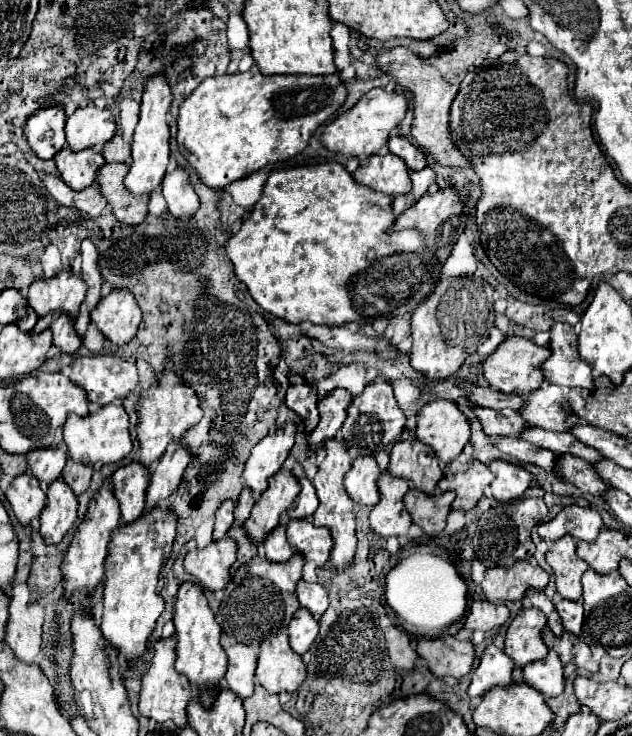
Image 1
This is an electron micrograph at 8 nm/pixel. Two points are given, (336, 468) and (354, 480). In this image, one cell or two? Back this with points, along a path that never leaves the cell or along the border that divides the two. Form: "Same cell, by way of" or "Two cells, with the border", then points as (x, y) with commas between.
Two cells, with the border (353, 461), (352, 467), (344, 476), (343, 483), (348, 496), (356, 505)

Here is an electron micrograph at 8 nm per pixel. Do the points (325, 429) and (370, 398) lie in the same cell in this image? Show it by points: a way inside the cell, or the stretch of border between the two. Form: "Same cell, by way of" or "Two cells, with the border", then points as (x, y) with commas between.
Two cells, with the border (338, 433), (338, 430), (340, 430), (342, 424), (344, 424), (345, 422), (347, 416), (347, 409), (350, 405), (350, 402), (352, 402), (353, 397)

